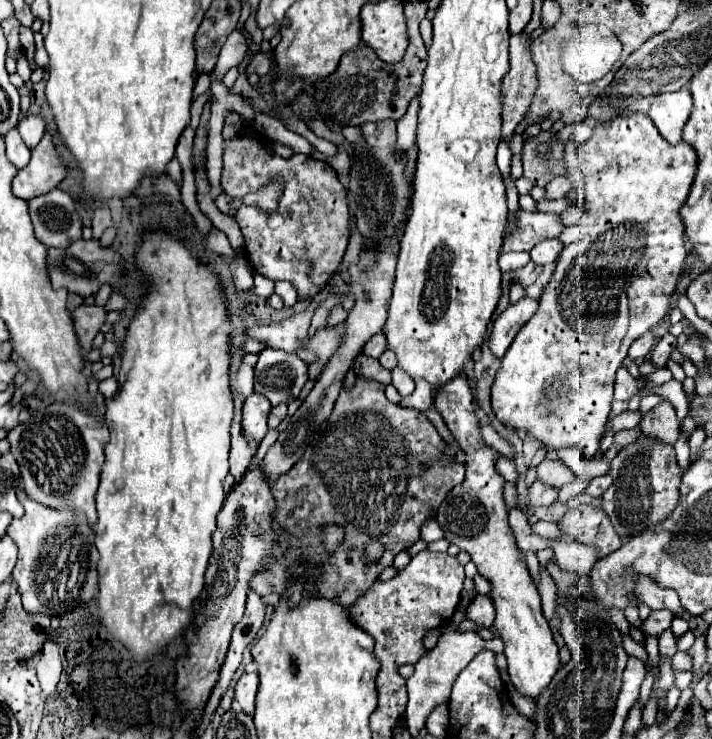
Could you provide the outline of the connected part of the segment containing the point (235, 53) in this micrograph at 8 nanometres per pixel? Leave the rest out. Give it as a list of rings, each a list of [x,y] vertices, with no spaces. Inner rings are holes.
[[[232,31],[228,41],[224,43],[220,55],[218,55],[218,63],[216,63],[216,77],[222,79],[224,73],[236,65],[240,65],[244,61],[248,53],[248,43],[246,37],[240,31]]]

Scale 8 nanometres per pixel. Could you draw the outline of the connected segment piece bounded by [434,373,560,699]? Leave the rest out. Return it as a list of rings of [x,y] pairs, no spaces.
[[[462,373],[462,377],[454,377],[452,381],[448,381],[444,389],[436,389],[434,407],[444,417],[450,433],[454,435],[454,439],[466,455],[464,483],[456,485],[448,493],[446,501],[440,505],[436,513],[436,519],[444,531],[444,537],[460,549],[468,551],[478,567],[478,573],[490,581],[490,597],[496,607],[494,629],[504,643],[510,679],[522,695],[536,699],[540,691],[548,687],[548,683],[560,667],[558,645],[552,637],[548,621],[542,615],[540,593],[528,573],[526,563],[520,559],[520,549],[508,525],[508,509],[502,497],[506,481],[496,471],[498,453],[492,447],[488,447],[482,439],[480,421],[476,417],[478,403],[468,377]]]

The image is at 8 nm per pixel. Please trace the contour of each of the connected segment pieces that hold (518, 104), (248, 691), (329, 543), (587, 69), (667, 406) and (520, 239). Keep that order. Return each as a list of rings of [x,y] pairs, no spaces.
[[[524,31],[510,37],[510,71],[504,77],[504,111],[502,111],[502,137],[508,139],[518,123],[524,119],[528,105],[532,103],[532,93],[536,91],[536,65],[532,65],[532,55],[528,53],[528,41],[532,41]]]
[[[244,673],[236,683],[234,699],[240,703],[242,711],[254,715],[254,697],[258,691],[258,673]]]
[[[330,527],[330,529],[326,529],[324,531],[324,545],[326,545],[326,549],[328,551],[334,551],[336,549],[336,545],[342,541],[342,537],[344,537],[344,531],[340,529],[340,527]]]
[[[584,25],[568,43],[562,65],[580,83],[592,83],[604,77],[622,53],[622,43],[604,25]]]
[[[670,401],[658,403],[640,423],[640,431],[650,435],[652,439],[674,443],[678,439],[678,423],[676,423],[676,411]]]
[[[518,209],[514,219],[514,229],[504,235],[502,251],[530,251],[536,243],[548,237],[558,237],[564,225],[560,223],[558,215],[554,213],[540,213],[540,211],[524,211]]]

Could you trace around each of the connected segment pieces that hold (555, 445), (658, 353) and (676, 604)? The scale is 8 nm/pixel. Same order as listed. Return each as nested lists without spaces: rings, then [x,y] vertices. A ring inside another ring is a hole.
[[[624,111],[624,113],[616,115],[614,119],[610,119],[608,123],[596,125],[594,133],[586,141],[586,145],[582,145],[578,149],[578,155],[580,155],[578,157],[580,159],[580,173],[586,177],[584,205],[582,205],[582,217],[580,217],[580,227],[584,231],[584,237],[562,249],[562,253],[556,261],[556,269],[538,299],[538,313],[518,331],[516,339],[512,341],[510,349],[506,351],[502,365],[498,369],[496,381],[492,385],[492,409],[504,425],[532,433],[542,445],[546,445],[550,449],[550,453],[554,453],[560,447],[582,447],[586,451],[586,455],[594,455],[598,449],[600,437],[604,435],[606,421],[610,417],[610,405],[614,399],[614,373],[618,371],[618,367],[626,359],[630,345],[642,333],[650,331],[658,321],[662,321],[670,311],[670,301],[672,301],[672,295],[674,295],[674,289],[676,289],[676,283],[680,277],[682,263],[688,253],[684,223],[682,223],[678,211],[684,205],[684,201],[690,193],[690,187],[692,187],[692,179],[696,173],[696,153],[694,153],[694,149],[688,147],[686,141],[680,141],[678,145],[670,145],[668,141],[664,141],[664,137],[660,137],[660,133],[652,125],[652,119],[646,113]]]
[[[666,333],[664,337],[660,337],[658,343],[656,343],[656,347],[654,347],[654,353],[650,355],[652,365],[654,367],[664,367],[674,347],[676,347],[676,337],[672,333]]]
[[[636,577],[634,581],[635,596],[648,605],[652,610],[667,609],[671,613],[680,613],[684,607],[680,605],[680,600],[674,589],[660,587],[652,577]]]

